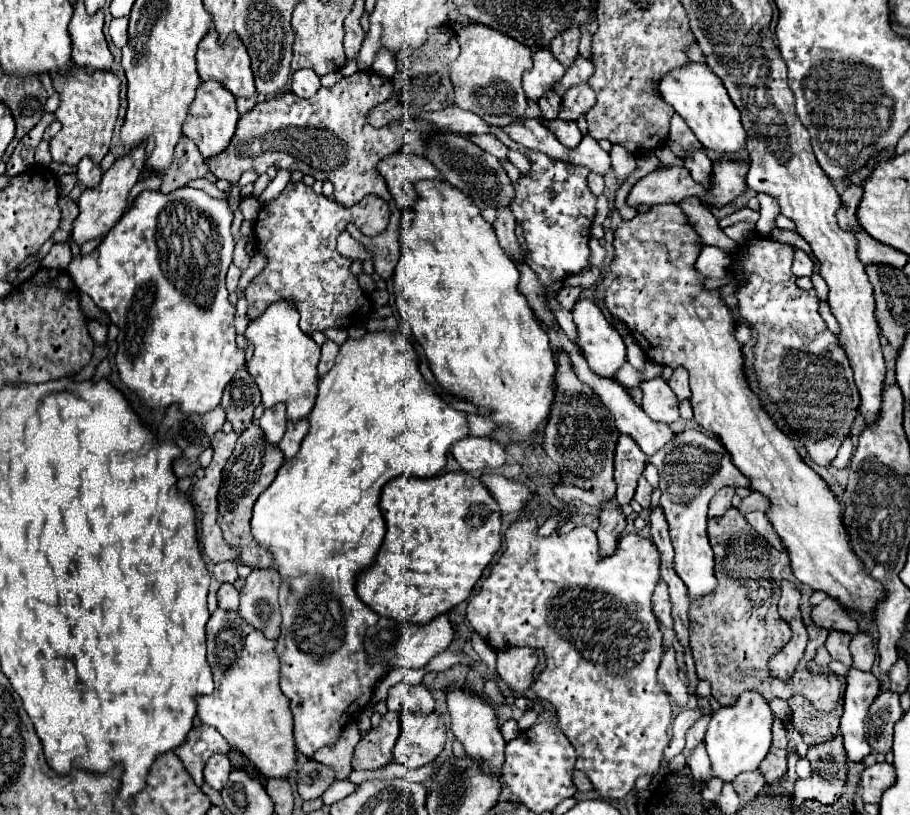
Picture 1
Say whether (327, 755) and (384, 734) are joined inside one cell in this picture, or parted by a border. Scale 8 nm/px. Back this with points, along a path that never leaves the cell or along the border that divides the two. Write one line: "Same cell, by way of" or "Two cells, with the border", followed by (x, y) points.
Two cells, with the border (353, 769), (352, 760), (354, 757), (354, 750), (356, 749), (356, 746), (358, 745), (358, 742), (360, 742), (361, 738)

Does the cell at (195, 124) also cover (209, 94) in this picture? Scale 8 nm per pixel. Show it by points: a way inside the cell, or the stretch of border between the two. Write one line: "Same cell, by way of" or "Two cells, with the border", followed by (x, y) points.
Same cell, by way of (216, 118)

